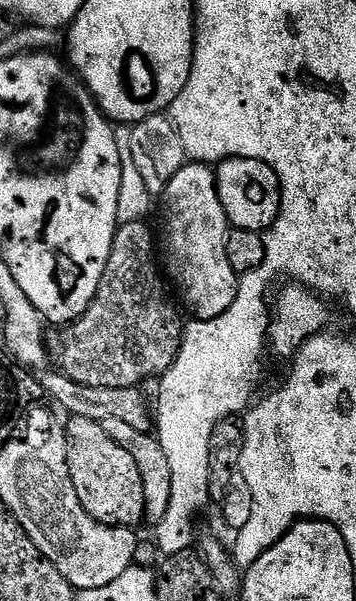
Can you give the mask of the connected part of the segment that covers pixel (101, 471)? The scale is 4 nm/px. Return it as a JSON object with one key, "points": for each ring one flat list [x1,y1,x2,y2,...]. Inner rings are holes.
{"points":[[69,417,66,422,68,432,68,463,70,464,70,480,74,480,74,492,78,492,78,500,82,500,82,508,86,508,86,512,94,520,98,520,107,526,126,526,129,528,139,527,139,522,145,521,144,512,144,493,142,492,142,476,138,472,138,464,134,464,134,456,130,456,130,452,126,452,126,448,122,448,122,444,118,444,114,440,110,440,110,436,106,436,103,425,94,420]]}

